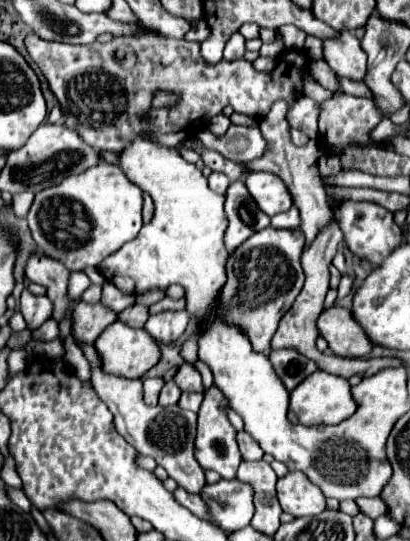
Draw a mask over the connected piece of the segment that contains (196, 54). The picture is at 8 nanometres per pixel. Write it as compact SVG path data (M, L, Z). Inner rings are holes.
M144 28L134 38L118 36L112 38L112 42L108 44L92 44L92 46L68 46L58 42L46 42L38 34L30 32L24 38L24 44L30 58L38 64L38 68L46 76L48 86L58 100L64 126L74 130L88 146L112 152L124 150L140 134L146 134L156 144L174 148L184 140L188 140L190 136L196 136L196 132L204 128L204 124L210 122L210 118L214 118L216 114L220 114L220 110L228 104L234 108L234 112L252 116L254 120L262 120L262 116L268 114L272 100L282 98L288 100L288 104L292 106L294 100L302 96L302 72L306 68L306 56L298 50L284 52L280 56L280 64L272 72L254 72L254 66L246 60L232 62L220 60L214 66L202 58L198 42L172 40L156 34L150 28ZM156 88L176 88L176 92L180 92L180 104L176 108L152 110L150 102L152 92Z

